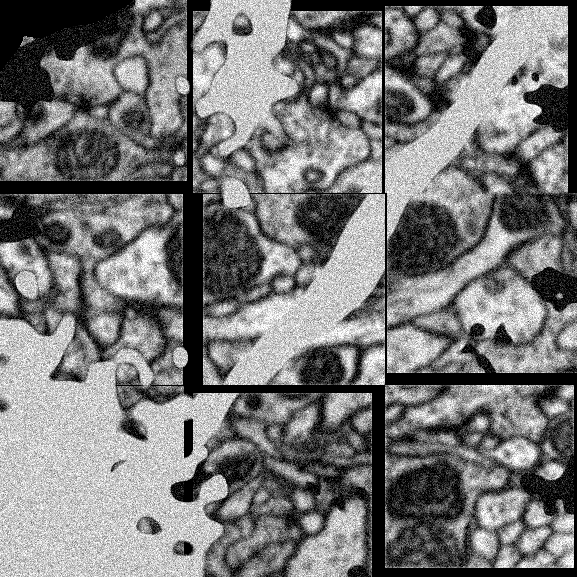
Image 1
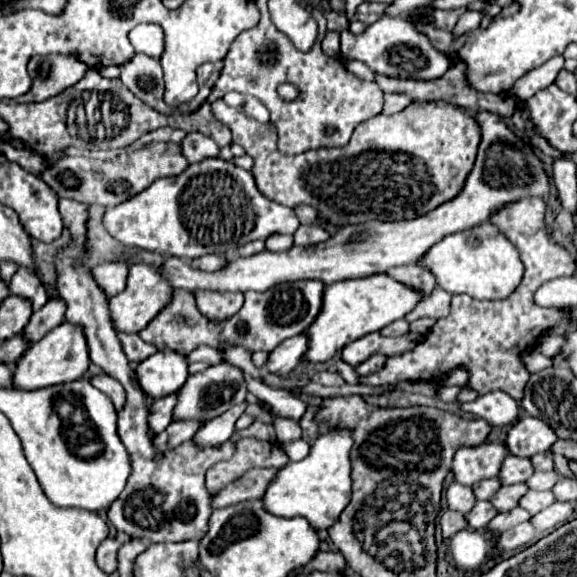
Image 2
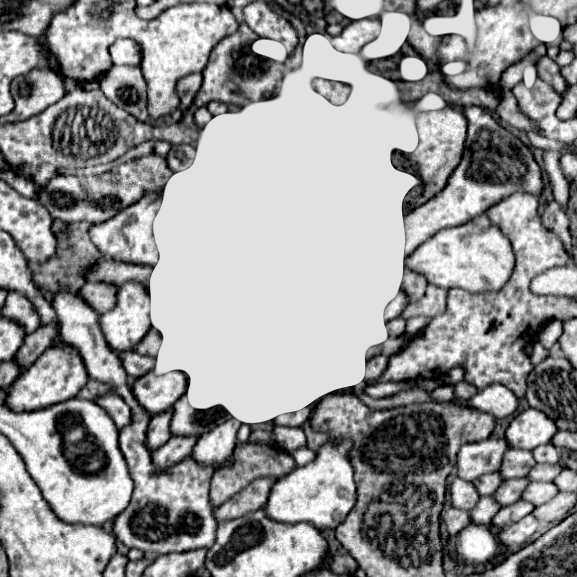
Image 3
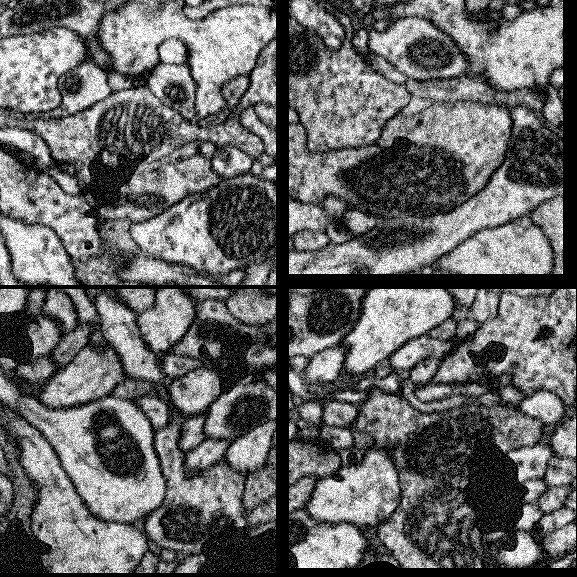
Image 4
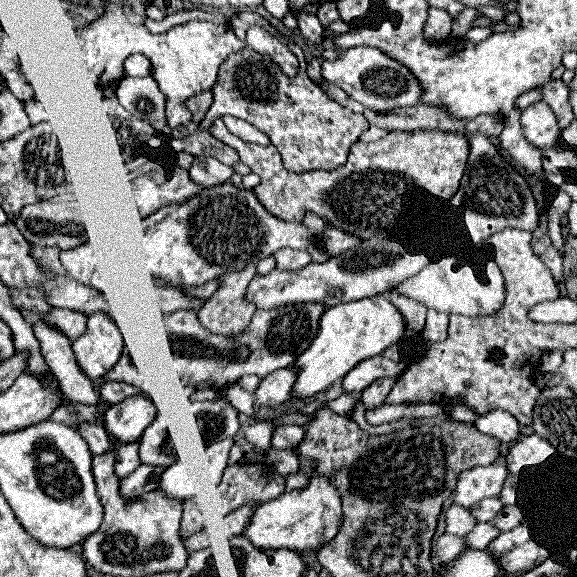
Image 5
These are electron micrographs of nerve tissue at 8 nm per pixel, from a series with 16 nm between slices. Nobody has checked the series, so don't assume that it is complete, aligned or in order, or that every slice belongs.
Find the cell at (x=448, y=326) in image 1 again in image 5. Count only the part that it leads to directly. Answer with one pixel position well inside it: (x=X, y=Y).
(x=414, y=314)

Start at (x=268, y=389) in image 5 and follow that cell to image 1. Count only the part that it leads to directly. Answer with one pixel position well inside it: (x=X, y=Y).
(x=305, y=423)

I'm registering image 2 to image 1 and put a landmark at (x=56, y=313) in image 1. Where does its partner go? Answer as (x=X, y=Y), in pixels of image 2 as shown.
(x=65, y=260)

